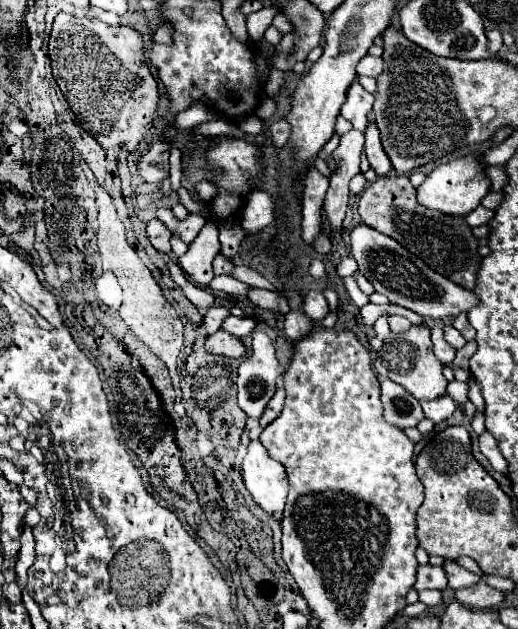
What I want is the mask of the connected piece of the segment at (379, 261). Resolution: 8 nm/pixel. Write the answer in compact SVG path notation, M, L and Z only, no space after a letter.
M359 224L351 230L351 254L359 264L359 272L375 286L379 294L385 294L391 304L403 306L423 318L455 318L457 314L469 312L479 304L473 290L467 290L431 270L421 258L405 250L399 242L365 224Z

